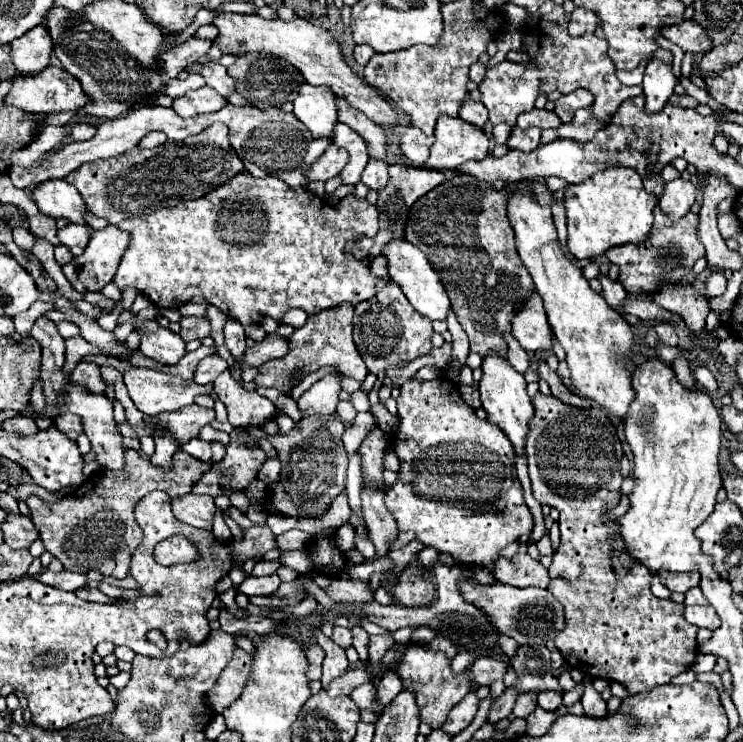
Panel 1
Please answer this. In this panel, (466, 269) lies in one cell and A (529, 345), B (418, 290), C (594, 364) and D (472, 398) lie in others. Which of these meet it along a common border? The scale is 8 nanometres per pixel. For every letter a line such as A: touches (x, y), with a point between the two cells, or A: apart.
A: touches (515, 311)
B: touches (432, 269)
C: touches (515, 242)
D: apart

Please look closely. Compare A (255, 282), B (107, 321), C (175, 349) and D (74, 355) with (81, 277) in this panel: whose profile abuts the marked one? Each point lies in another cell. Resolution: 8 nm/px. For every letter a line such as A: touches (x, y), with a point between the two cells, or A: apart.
A: touches (126, 250)
B: apart
C: apart
D: apart

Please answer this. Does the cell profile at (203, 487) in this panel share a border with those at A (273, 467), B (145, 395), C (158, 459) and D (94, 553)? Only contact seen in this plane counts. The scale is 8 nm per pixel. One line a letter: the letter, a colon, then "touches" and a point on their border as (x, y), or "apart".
A: touches (260, 468)
B: apart
C: apart
D: touches (200, 478)

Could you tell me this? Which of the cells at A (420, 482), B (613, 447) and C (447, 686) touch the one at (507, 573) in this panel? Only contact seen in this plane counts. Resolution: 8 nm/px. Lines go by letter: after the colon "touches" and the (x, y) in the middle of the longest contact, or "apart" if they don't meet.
A: touches (494, 562)
B: touches (549, 578)
C: apart

